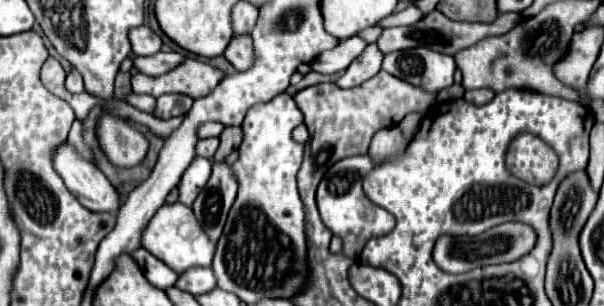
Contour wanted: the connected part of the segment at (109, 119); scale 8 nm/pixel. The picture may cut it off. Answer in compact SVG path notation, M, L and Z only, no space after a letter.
M105 112L99 122L99 142L107 158L121 168L139 164L149 148L149 142L141 132L111 112Z

